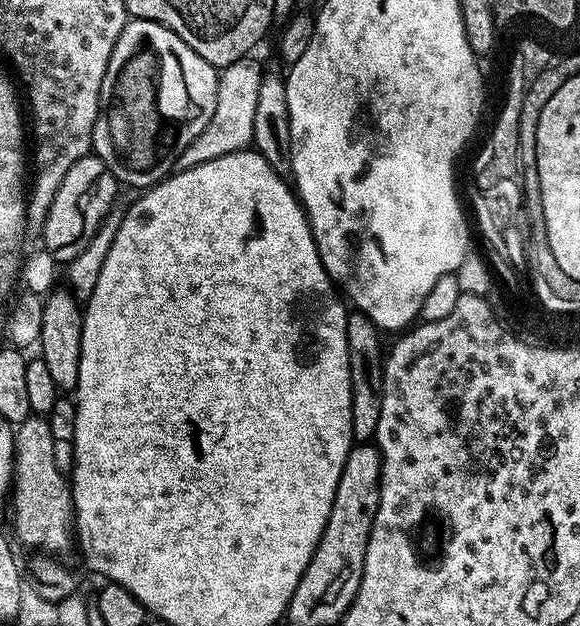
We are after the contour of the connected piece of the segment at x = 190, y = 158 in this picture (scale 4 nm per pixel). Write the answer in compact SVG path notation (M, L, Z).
M253 58L235 60L227 64L218 76L218 94L214 114L210 114L210 122L206 122L206 130L182 150L176 160L175 171L190 170L194 166L202 166L202 162L214 162L214 158L222 158L222 154L241 152L252 144L254 134L254 113L258 107L258 86L262 75L262 67Z

